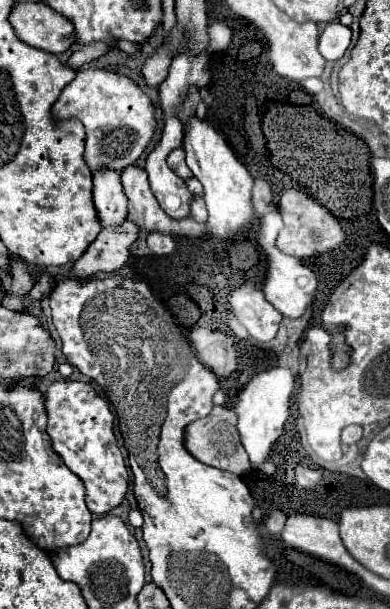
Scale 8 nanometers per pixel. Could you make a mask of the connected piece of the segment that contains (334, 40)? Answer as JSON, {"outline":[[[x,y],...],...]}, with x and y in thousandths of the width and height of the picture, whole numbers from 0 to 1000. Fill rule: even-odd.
{"outline":[[[869,34],[838,38],[838,44],[818,57],[818,84],[838,100],[874,97],[895,77],[895,71],[900,71],[900,51],[895,51],[895,44],[874,41]]]}

